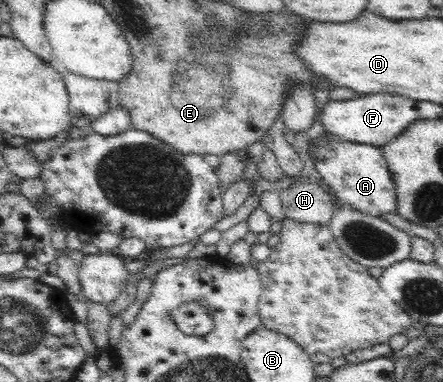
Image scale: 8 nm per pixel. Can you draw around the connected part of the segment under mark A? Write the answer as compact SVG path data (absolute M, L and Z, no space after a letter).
M329 134L314 138L309 145L315 168L340 202L379 218L396 212L396 186L380 147L341 141Z

